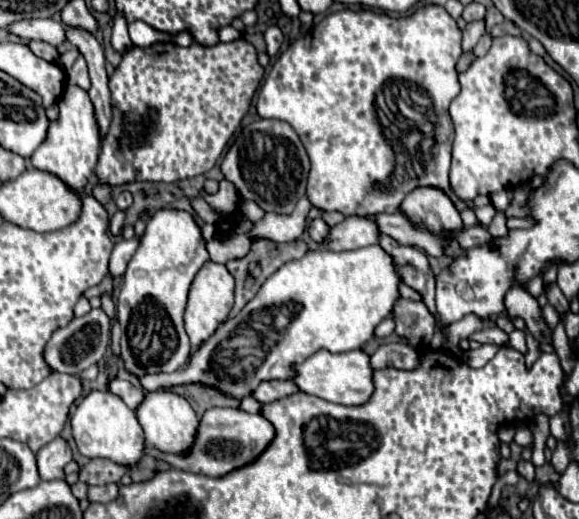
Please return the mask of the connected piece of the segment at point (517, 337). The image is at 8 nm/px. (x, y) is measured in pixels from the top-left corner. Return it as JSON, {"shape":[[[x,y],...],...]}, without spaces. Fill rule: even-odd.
{"shape":[[[519,329],[511,331],[509,333],[509,343],[511,343],[513,349],[517,349],[521,353],[527,353],[527,347],[525,347],[525,331],[519,331]]]}

